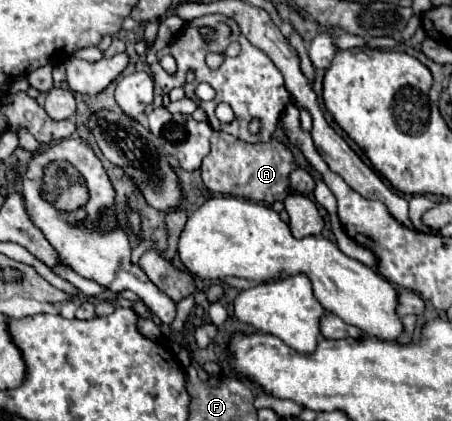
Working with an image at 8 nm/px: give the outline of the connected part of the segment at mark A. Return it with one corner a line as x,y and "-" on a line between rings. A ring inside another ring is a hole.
214,131
210,137
210,153
202,161
202,179
204,185
212,193
226,193
242,199
250,199
256,203
268,203
284,201
290,193
290,181
288,175
298,169
292,151
280,141
270,139
266,143
246,143
240,141
224,131

